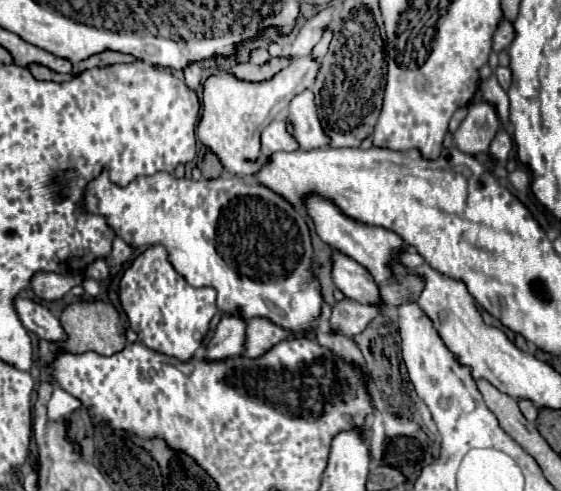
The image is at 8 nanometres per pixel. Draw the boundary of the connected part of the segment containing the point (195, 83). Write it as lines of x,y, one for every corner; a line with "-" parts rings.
191,63
187,69
184,69
185,84
193,90
196,90
201,84
202,69
199,63

